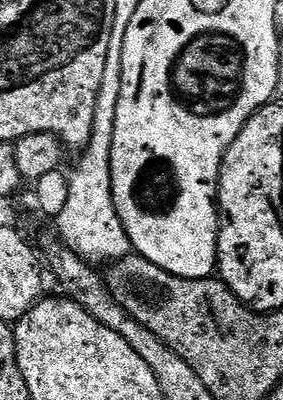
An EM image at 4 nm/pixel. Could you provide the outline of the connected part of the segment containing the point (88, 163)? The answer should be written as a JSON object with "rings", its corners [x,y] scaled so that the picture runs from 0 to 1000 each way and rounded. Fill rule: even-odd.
{"rings":[[[392,90],[378,120],[375,173],[364,175],[364,210],[336,265],[336,305],[314,360],[290,378],[279,410],[244,435],[237,508],[194,543],[205,593],[258,630],[279,633],[318,655],[364,650],[371,660],[466,633],[466,610],[449,595],[431,558],[420,555],[389,475],[389,375],[403,343],[406,275],[417,270],[420,225],[431,220],[431,135],[442,128],[435,100]]]}

